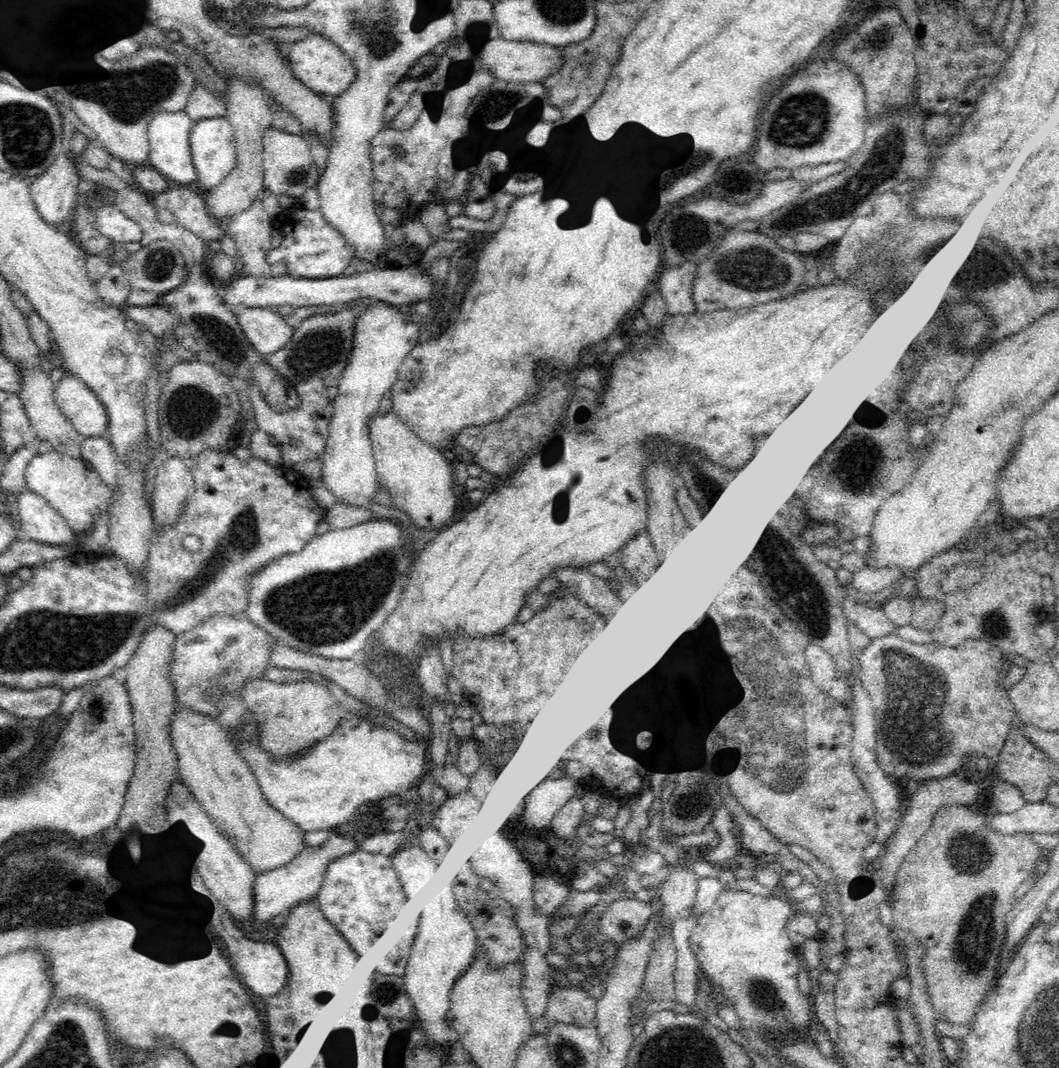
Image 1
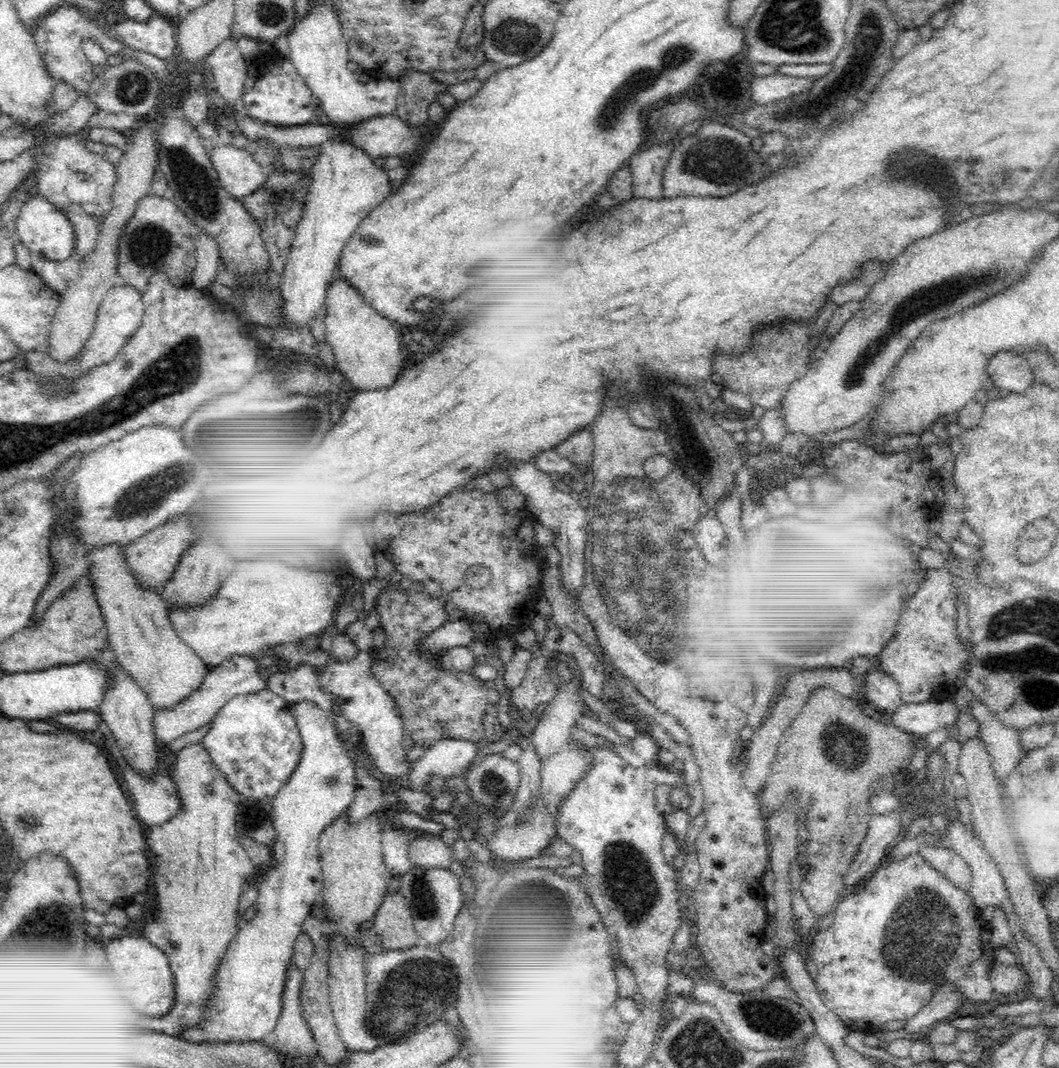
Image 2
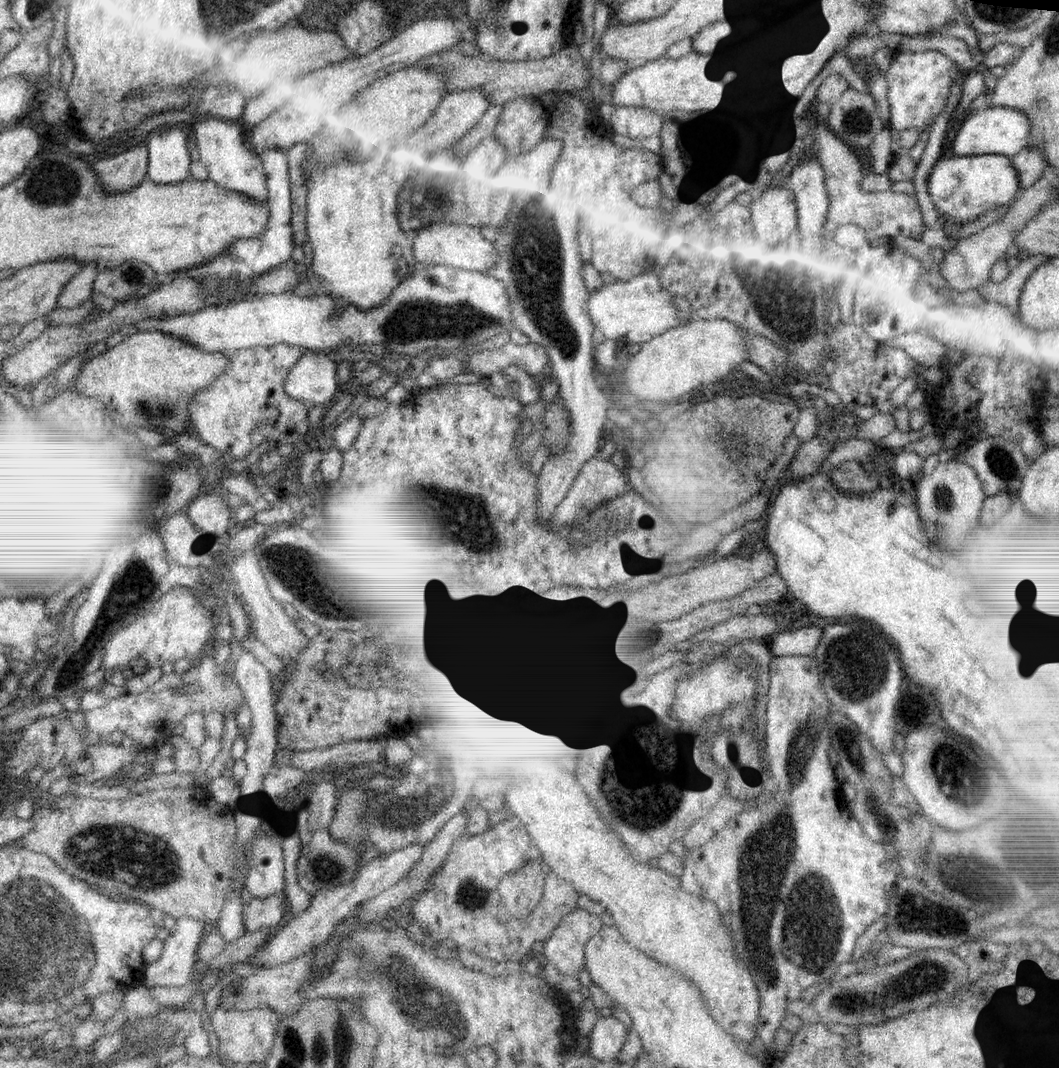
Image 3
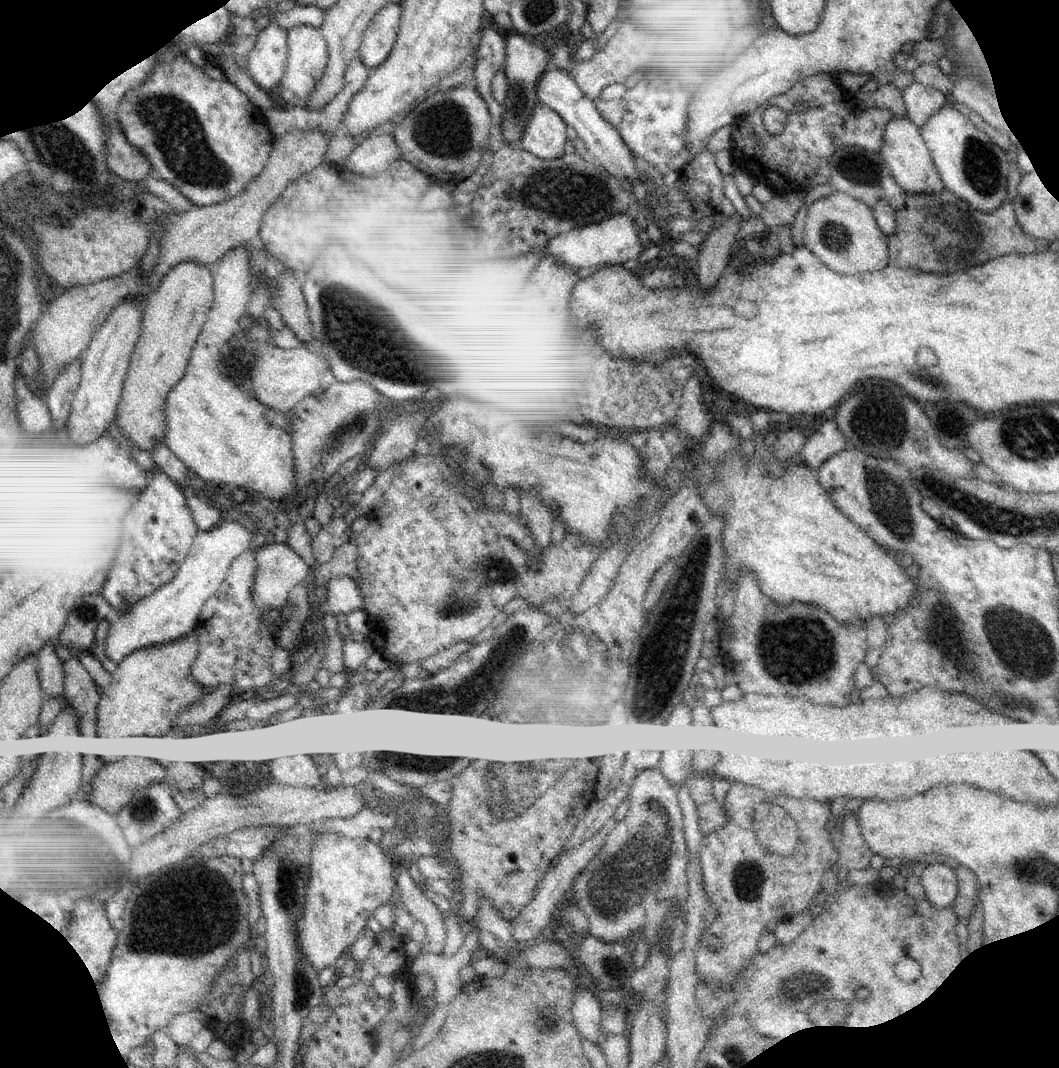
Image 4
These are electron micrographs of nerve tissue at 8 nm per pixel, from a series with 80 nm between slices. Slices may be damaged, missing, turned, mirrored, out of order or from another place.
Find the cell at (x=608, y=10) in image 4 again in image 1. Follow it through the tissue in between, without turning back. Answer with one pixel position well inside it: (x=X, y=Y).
(x=185, y=202)

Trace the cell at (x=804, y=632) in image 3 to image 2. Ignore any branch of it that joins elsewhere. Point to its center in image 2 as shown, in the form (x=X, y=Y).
(x=648, y=163)

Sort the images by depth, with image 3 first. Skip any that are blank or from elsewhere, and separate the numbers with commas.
3, 4, 1, 2

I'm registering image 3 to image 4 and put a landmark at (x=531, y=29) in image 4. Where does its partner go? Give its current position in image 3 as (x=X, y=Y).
(x=837, y=133)

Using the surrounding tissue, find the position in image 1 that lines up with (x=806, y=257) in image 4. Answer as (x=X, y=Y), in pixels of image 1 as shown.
(x=519, y=200)

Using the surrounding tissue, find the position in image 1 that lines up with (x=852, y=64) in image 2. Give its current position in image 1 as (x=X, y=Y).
(x=880, y=159)

